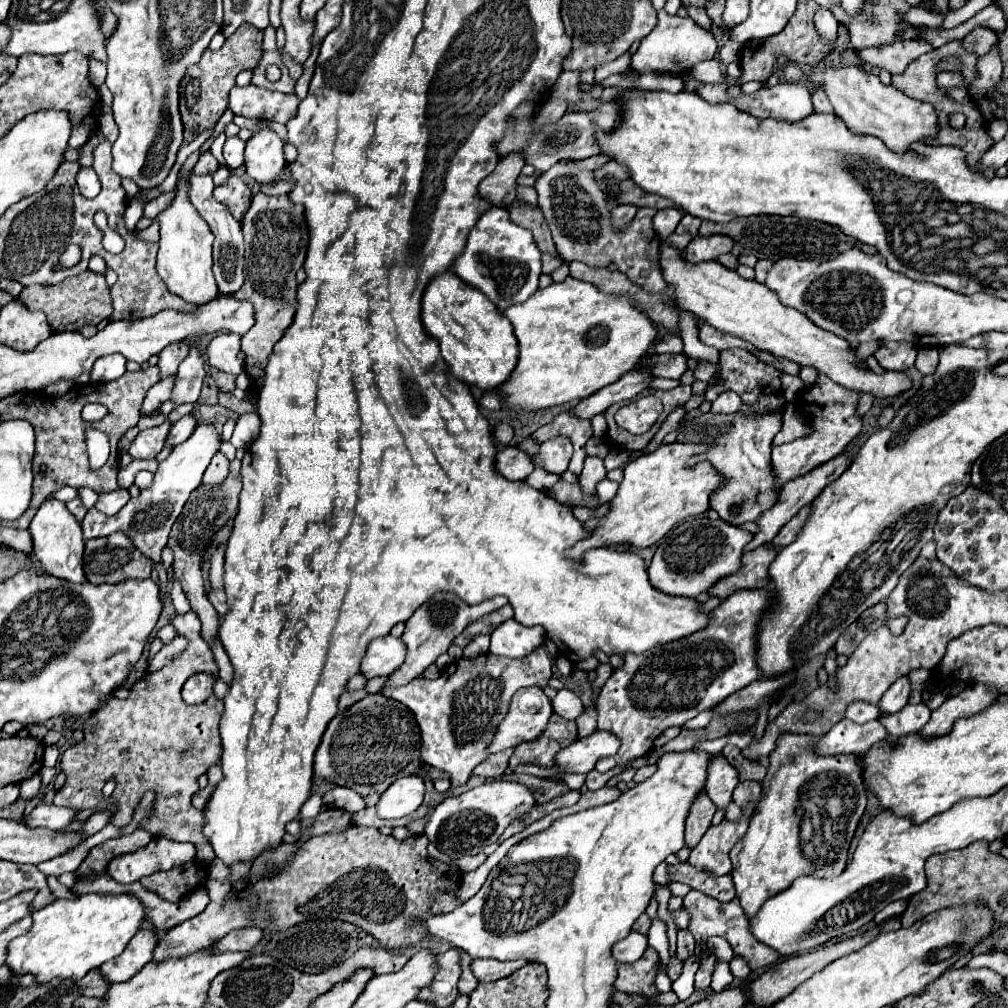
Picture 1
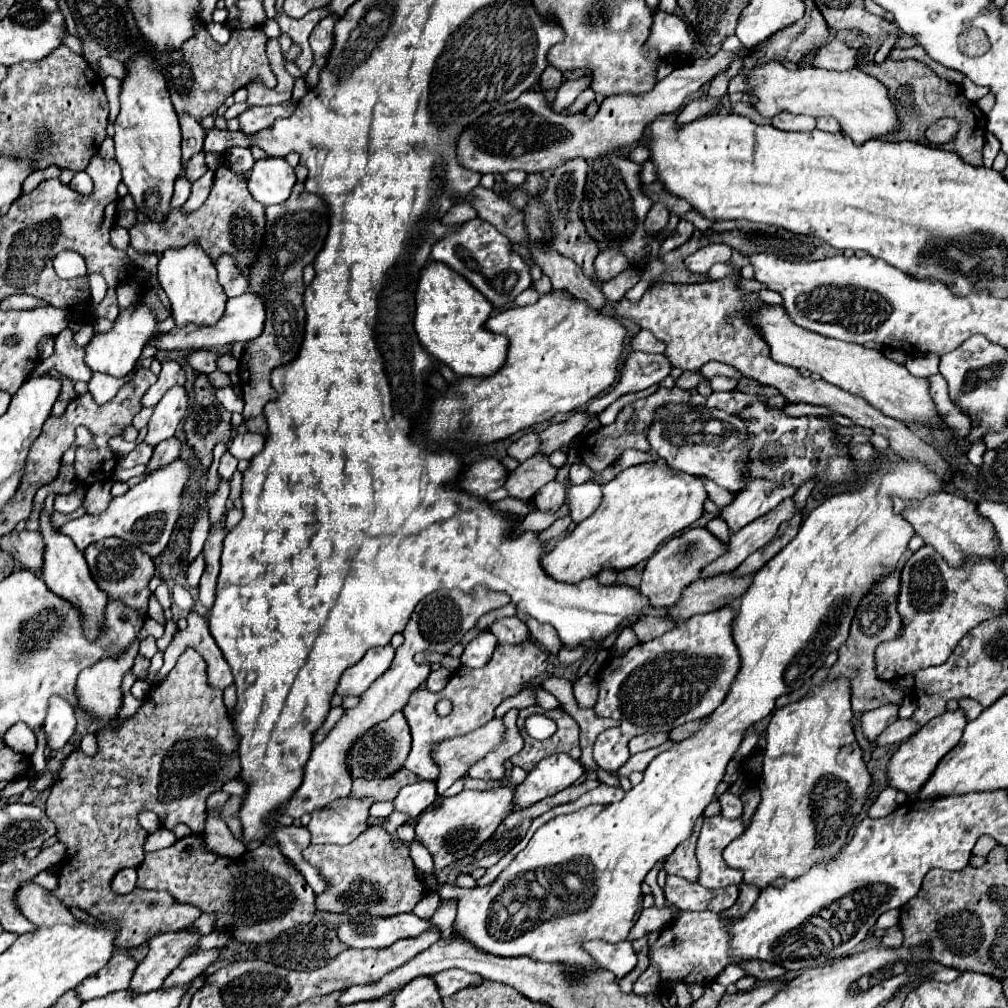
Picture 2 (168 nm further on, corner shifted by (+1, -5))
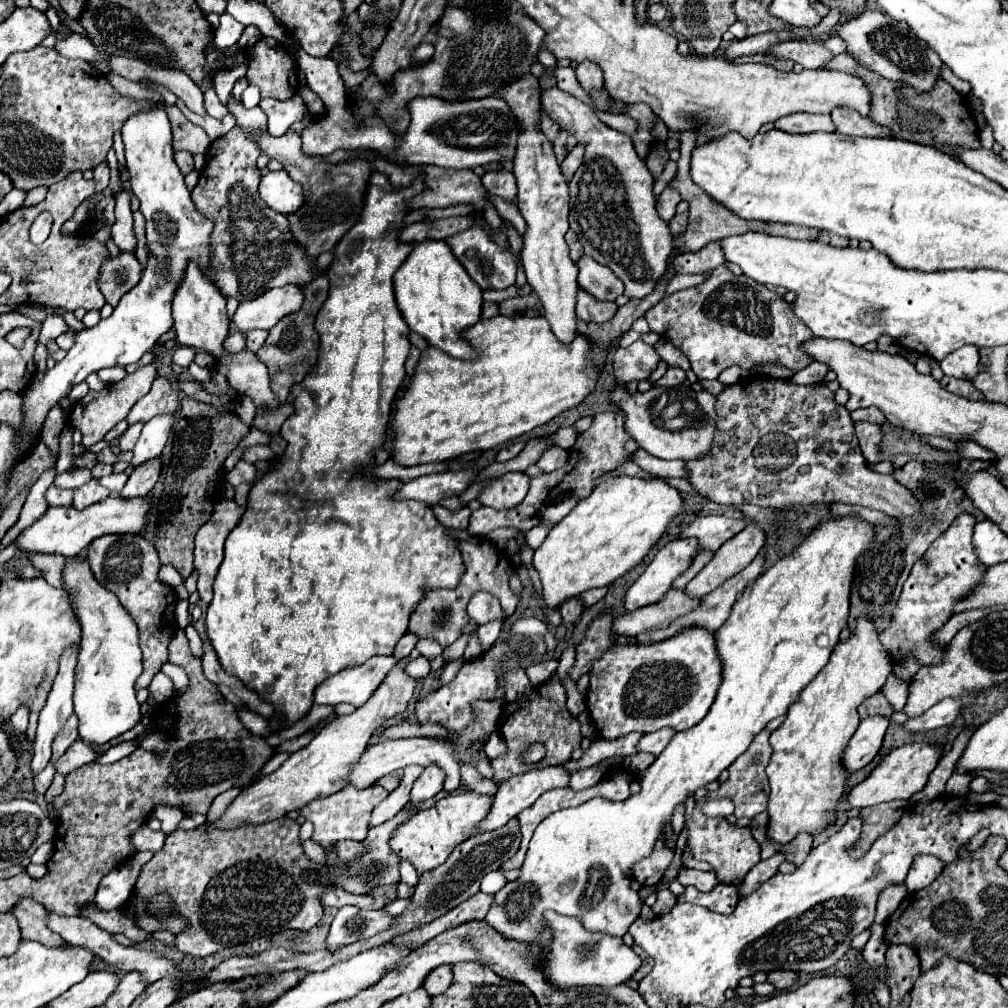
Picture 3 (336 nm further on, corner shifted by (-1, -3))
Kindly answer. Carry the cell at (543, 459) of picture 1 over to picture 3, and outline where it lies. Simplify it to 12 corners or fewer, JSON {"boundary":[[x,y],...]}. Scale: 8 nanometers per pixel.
{"boundary":[[506,473],[478,495],[480,505],[512,509],[530,487],[524,473]]}

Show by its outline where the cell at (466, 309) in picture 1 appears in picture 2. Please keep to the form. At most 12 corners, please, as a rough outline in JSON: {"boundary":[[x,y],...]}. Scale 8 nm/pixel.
{"boundary":[[444,263],[422,269],[414,329],[456,375],[508,355],[490,301]]}

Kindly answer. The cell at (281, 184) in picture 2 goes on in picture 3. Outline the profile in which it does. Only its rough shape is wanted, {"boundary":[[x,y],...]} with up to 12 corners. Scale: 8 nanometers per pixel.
{"boundary":[[286,171],[262,177],[260,197],[282,215],[304,205],[300,183]]}

